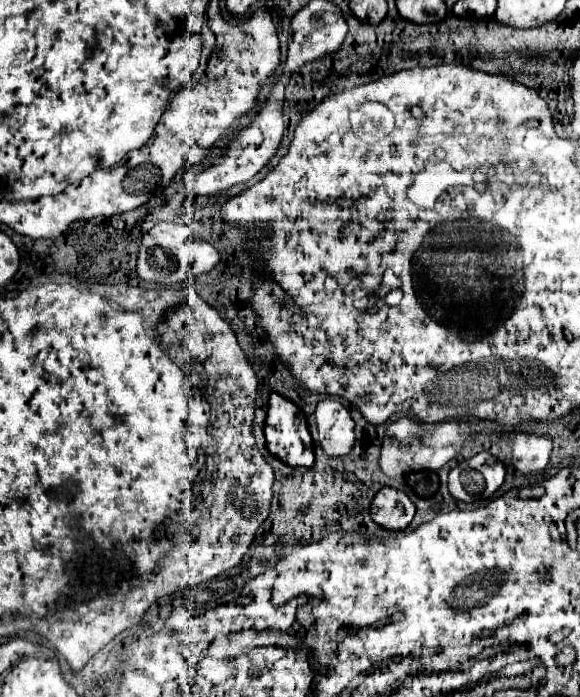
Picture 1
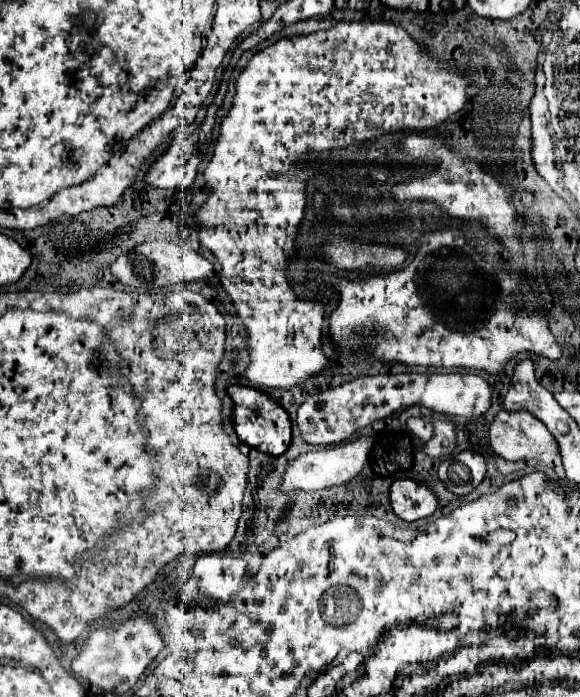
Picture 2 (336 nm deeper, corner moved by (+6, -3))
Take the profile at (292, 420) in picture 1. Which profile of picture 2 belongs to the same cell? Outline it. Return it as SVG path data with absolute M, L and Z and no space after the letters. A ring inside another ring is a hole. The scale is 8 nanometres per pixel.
M228 386L228 394L232 396L236 408L234 408L234 430L238 434L238 438L272 456L280 456L288 450L290 442L292 442L292 422L288 412L268 394L256 390L256 388L248 388L248 386Z

